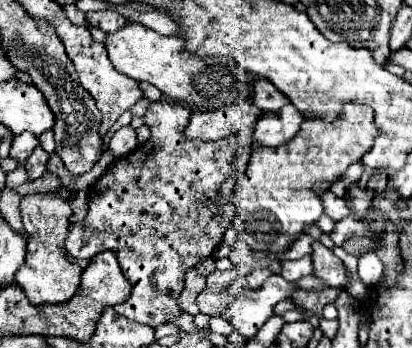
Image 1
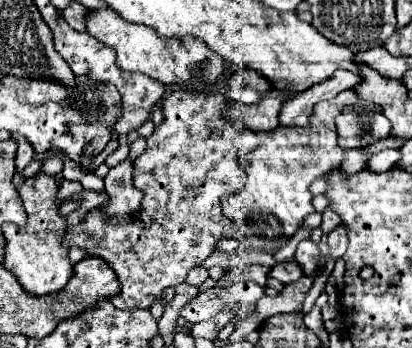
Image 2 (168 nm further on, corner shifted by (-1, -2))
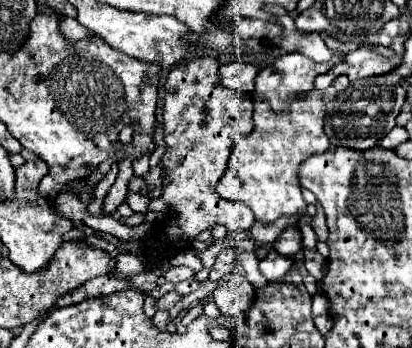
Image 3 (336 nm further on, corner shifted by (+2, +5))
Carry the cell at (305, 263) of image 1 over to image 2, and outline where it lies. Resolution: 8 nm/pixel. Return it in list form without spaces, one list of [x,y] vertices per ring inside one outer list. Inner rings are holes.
[[[292,260],[292,262],[280,262],[276,264],[272,270],[270,270],[270,276],[276,278],[278,282],[282,284],[290,284],[290,282],[296,282],[300,276],[304,276],[302,268]]]

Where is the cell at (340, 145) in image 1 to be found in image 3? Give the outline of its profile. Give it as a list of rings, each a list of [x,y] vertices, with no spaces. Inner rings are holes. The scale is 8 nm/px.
[[[307,93],[307,97],[303,97],[303,101],[295,101],[295,105],[291,105],[291,109],[287,109],[287,113],[271,113],[271,109],[267,109],[267,105],[255,105],[253,111],[253,131],[235,141],[233,145],[233,153],[227,165],[227,173],[219,179],[217,183],[217,193],[227,199],[227,201],[243,201],[255,215],[255,221],[259,223],[273,223],[279,217],[293,217],[299,215],[307,209],[307,203],[301,195],[301,185],[299,185],[299,165],[315,153],[325,153],[327,149],[331,149],[331,141],[325,135],[323,127],[325,127],[325,101],[317,99],[315,93]]]

